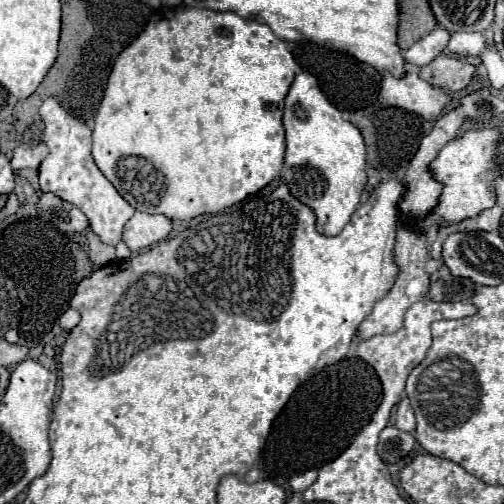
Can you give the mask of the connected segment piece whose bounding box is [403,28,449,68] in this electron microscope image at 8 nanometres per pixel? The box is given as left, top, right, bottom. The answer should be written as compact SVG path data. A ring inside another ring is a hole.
M437 28L431 34L427 34L425 38L417 40L407 52L403 52L403 60L407 64L413 64L413 66L421 68L421 66L429 64L433 58L437 58L445 50L447 40L449 40L449 32L443 30L443 28Z

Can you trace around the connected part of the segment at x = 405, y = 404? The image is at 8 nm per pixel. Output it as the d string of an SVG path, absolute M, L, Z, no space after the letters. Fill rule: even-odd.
M403 398L397 406L397 414L395 414L395 426L403 432L415 432L415 416L413 410L409 406L409 400Z

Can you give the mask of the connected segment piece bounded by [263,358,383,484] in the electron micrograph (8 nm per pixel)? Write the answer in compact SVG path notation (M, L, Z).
M345 358L323 368L323 372L299 386L273 422L273 430L263 452L267 468L263 470L263 478L273 480L275 484L281 484L281 480L289 482L291 476L311 468L321 468L341 456L357 432L371 420L381 396L383 390L375 370L359 358Z

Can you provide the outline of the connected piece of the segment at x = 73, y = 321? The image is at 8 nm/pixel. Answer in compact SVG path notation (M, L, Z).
M67 310L67 312L63 312L61 318L59 318L59 326L61 326L63 330L73 330L73 328L79 324L79 320L81 320L81 316L79 316L77 310Z

